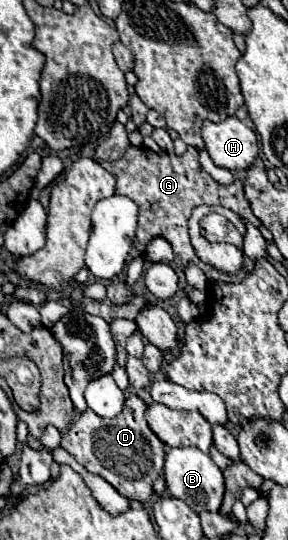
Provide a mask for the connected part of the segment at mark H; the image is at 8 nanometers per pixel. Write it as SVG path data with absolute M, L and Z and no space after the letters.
M227 117L219 123L203 121L201 135L217 167L247 169L257 159L257 135L237 117Z

